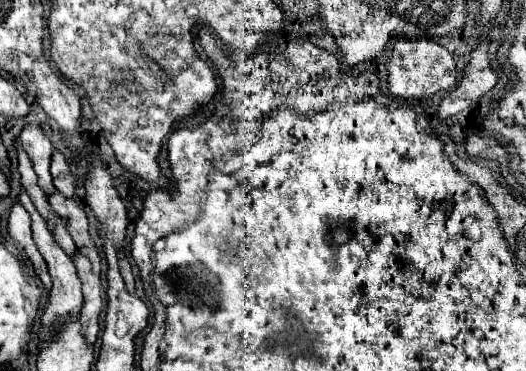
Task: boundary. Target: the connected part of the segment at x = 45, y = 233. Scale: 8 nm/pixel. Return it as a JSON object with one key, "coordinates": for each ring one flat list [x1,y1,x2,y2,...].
{"coordinates":[[24,189,20,191,18,201,24,205,24,209,26,209,26,211,30,213,30,217,32,217,32,237,34,237,34,243,36,243,38,251,42,253,42,257,46,259,46,263,48,263,48,271,50,271,50,275,52,275,50,301,48,301,48,305,46,305,46,309,44,309,44,315,42,315,42,329,40,329,40,333,38,333,40,339,42,339,42,337,46,335,48,327,50,327,58,317,82,309,82,281,78,279,78,271,76,271,76,267,74,267,74,263,72,263,72,257,66,255,66,253,62,251,62,247,58,247,58,241,54,239,52,231,48,229,46,221,44,221,42,215,36,211,36,207,32,205,32,199,26,195]]}

